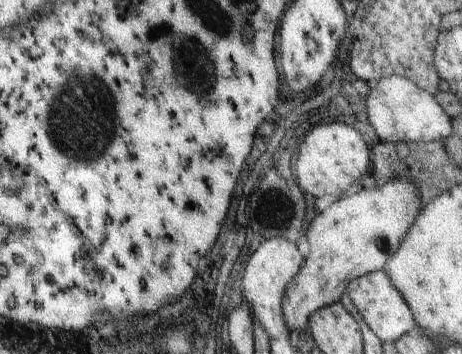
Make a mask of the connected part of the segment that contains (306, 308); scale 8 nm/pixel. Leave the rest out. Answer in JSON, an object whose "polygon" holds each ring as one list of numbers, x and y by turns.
{"polygon":[[406,177,388,179,381,186,374,186,373,189,360,189,350,196,342,196,342,199,334,201,329,207,317,213,307,228,308,243,310,251,301,261,301,266,294,274,290,282,286,284,281,297,281,314,286,329,301,329,306,325,307,319,321,307,339,301,339,297,345,293,344,289,352,279,360,277,362,274,372,273,381,270,383,263,396,251,400,239,404,234,412,219,418,213,419,193,411,180]]}

